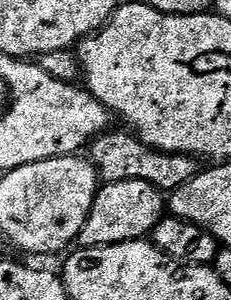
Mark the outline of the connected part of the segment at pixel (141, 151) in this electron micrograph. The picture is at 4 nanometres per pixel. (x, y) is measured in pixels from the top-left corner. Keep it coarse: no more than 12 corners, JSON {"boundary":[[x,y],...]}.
{"boundary":[[111,128],[88,147],[103,183],[144,180],[173,192],[199,159]]}

